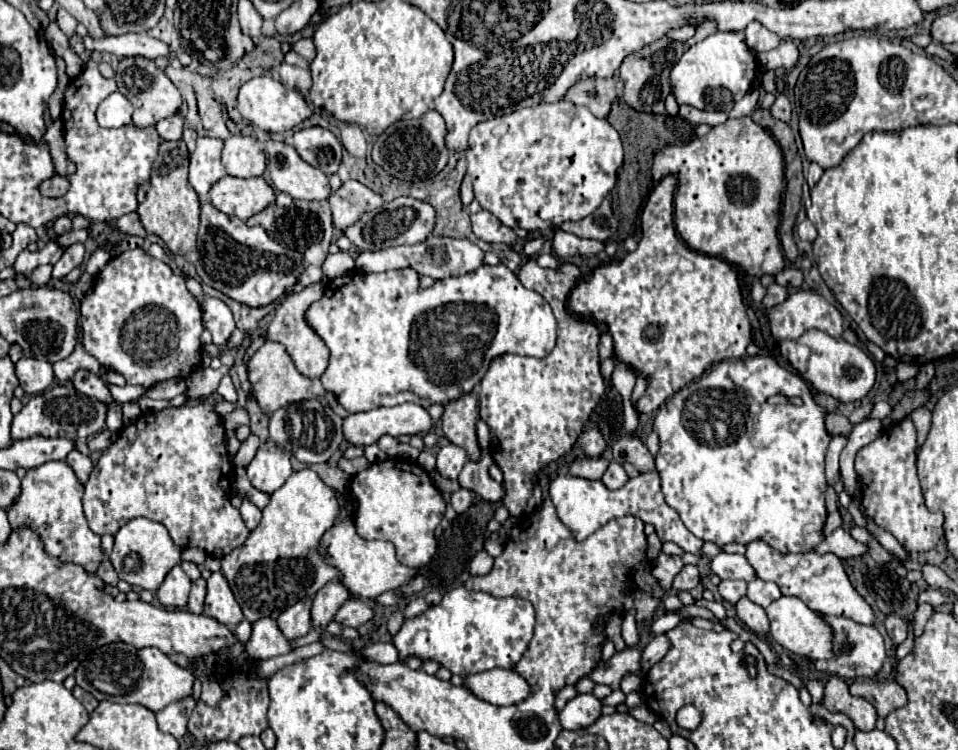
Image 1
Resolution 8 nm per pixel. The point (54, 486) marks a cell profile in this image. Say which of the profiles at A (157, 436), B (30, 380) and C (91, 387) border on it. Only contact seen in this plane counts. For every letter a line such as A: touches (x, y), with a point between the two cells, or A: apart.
A: touches (84, 515)
B: apart
C: apart

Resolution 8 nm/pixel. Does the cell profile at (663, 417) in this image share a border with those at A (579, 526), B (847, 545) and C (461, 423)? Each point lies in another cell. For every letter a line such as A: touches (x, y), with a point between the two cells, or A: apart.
A: touches (674, 509)
B: touches (819, 541)
C: apart

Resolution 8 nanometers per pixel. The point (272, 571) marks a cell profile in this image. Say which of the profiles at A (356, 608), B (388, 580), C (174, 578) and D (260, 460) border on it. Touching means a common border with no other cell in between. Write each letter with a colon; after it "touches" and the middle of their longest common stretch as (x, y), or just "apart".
A: apart
B: touches (325, 557)
C: apart
D: touches (282, 484)

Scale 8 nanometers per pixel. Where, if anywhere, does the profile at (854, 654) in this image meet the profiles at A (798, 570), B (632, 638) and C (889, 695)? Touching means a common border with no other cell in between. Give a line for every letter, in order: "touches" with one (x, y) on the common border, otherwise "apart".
A: touches (847, 617)
B: apart
C: touches (865, 678)

